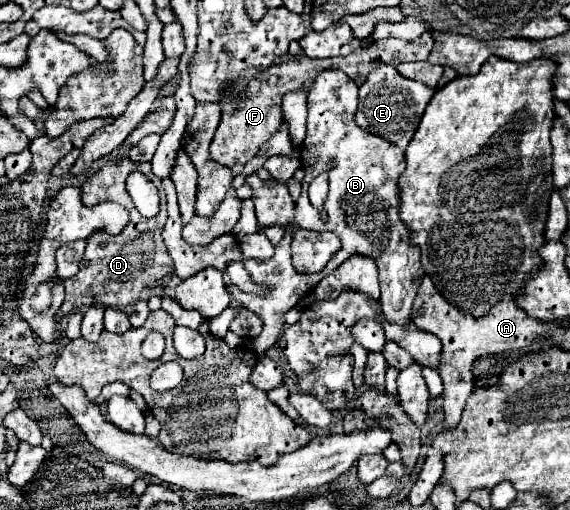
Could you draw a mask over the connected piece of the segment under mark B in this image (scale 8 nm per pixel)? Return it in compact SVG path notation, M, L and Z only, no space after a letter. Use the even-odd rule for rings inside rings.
M325 70L317 76L307 94L307 136L301 144L305 170L303 192L295 208L295 224L305 230L333 232L341 238L341 262L351 254L373 256L381 272L381 304L389 322L407 324L417 288L425 276L419 248L411 244L411 230L399 218L399 178L405 170L405 154L385 138L369 134L355 124L357 84L339 70ZM319 174L329 176L329 196L325 200L327 222L307 198L307 188Z

